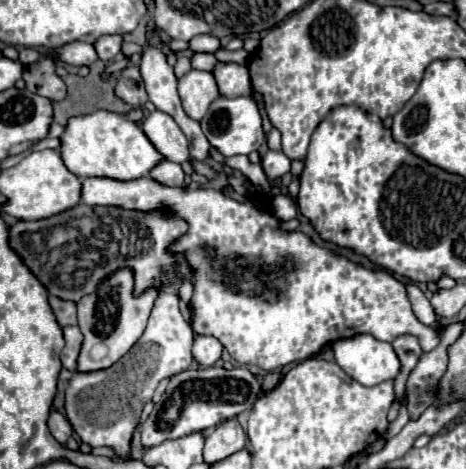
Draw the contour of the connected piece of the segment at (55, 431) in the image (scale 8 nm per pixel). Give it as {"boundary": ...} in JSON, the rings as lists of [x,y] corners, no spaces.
{"boundary":[[[52,408],[52,412],[50,412],[48,428],[50,428],[52,436],[54,436],[62,446],[64,446],[66,440],[72,436],[72,426],[70,426],[70,422],[68,422],[62,414],[58,414],[56,408]]]}

